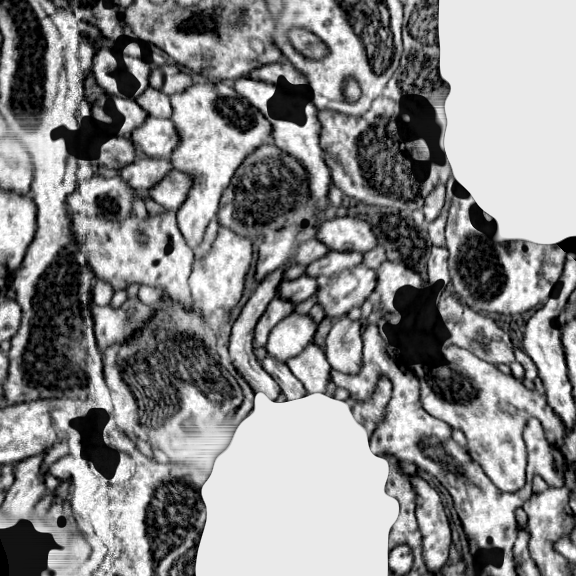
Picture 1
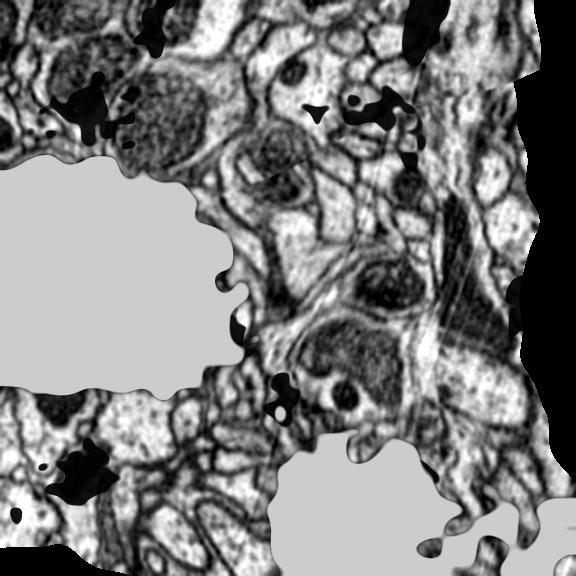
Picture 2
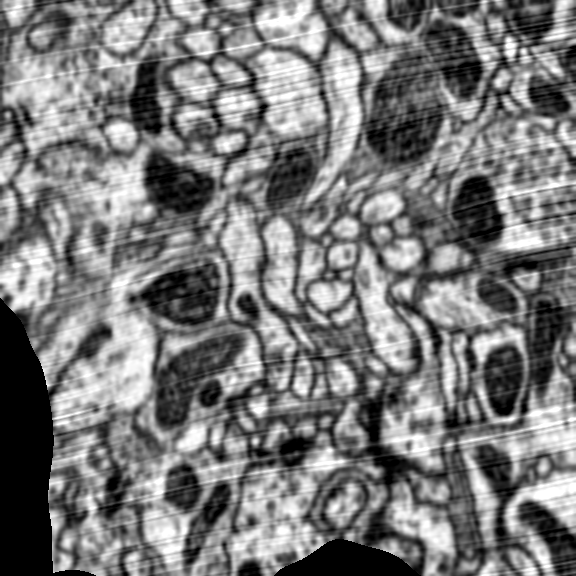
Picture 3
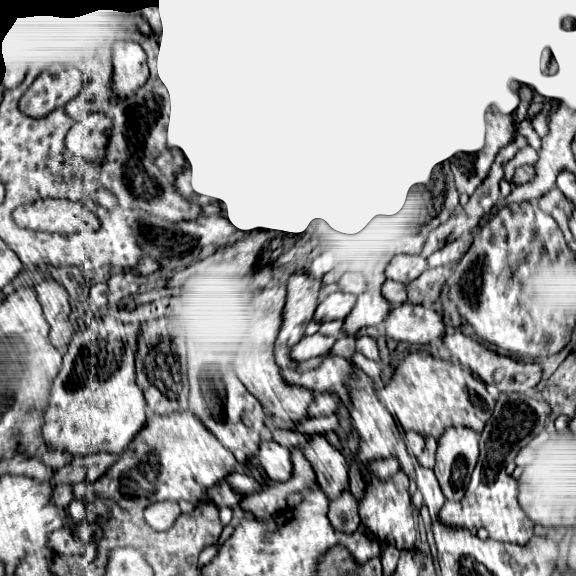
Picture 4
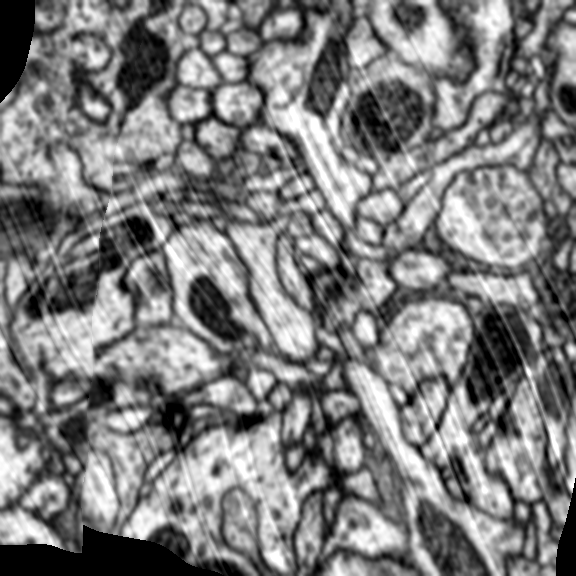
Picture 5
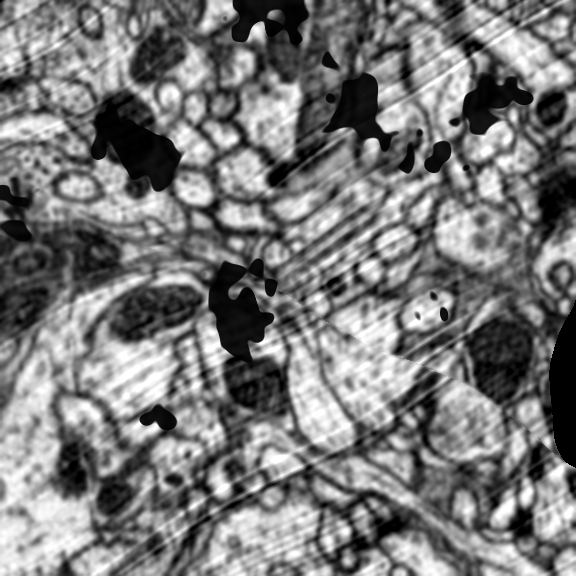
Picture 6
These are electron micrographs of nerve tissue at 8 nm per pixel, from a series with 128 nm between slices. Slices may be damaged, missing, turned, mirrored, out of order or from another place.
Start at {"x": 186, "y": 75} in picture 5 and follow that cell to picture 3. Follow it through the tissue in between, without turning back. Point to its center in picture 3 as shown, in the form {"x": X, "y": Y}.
{"x": 194, "y": 80}

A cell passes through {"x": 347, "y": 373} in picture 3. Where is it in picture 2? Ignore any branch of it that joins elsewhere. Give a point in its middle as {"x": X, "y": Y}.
{"x": 225, "y": 395}

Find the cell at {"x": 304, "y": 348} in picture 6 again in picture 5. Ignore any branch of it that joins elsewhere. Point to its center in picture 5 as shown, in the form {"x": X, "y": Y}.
{"x": 294, "y": 332}

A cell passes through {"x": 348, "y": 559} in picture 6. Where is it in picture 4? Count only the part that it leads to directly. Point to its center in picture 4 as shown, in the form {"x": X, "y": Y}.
{"x": 345, "y": 515}

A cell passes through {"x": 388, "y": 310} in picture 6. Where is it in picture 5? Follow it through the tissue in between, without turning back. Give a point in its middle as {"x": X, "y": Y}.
{"x": 339, "y": 295}

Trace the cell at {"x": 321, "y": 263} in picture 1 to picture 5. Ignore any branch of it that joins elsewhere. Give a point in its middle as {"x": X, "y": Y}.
{"x": 369, "y": 231}

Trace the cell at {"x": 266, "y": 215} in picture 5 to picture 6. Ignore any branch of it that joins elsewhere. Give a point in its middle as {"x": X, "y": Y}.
{"x": 277, "y": 255}

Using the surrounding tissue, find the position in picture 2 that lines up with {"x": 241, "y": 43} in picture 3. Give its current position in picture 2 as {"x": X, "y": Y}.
{"x": 329, "y": 41}

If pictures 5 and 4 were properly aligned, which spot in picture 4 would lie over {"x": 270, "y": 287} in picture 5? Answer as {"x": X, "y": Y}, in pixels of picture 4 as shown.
{"x": 278, "y": 364}

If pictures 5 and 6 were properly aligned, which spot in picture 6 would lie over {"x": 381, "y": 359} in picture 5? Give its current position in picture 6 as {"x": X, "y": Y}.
{"x": 409, "y": 429}

